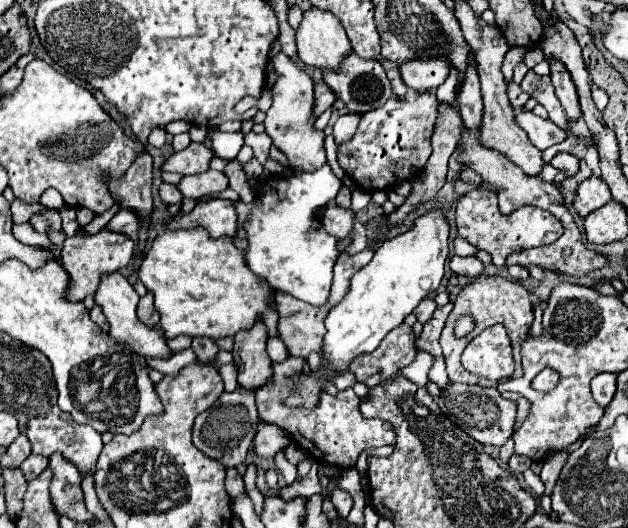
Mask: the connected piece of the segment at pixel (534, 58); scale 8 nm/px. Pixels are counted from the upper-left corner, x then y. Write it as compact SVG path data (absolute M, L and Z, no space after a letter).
M539 46L529 48L529 50L525 52L525 56L523 56L523 62L527 64L527 68L533 68L535 64L539 64L539 62L543 62L543 60L545 60L545 54L543 54L543 50L541 50Z

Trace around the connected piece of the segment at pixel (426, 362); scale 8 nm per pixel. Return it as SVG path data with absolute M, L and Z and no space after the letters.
M417 352L413 364L409 364L401 370L403 370L403 376L409 378L411 382L415 382L417 386L427 386L427 382L429 382L427 372L431 366L433 366L433 356L427 352Z

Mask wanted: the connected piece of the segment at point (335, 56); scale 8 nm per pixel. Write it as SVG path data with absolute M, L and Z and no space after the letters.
M311 8L303 12L303 20L295 32L297 56L303 64L313 64L315 68L339 70L345 54L351 52L349 38L337 22L337 16L321 8Z

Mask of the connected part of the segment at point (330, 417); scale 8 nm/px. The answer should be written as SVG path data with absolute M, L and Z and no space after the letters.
M289 356L283 364L273 364L273 380L261 388L257 388L257 410L259 418L281 426L287 430L287 434L297 442L301 448L311 452L319 462L331 464L337 468L349 468L355 466L359 454L367 448L375 446L393 446L395 444L395 432L389 422L363 418L359 412L359 396L353 392L353 388L339 392L335 396L323 392L319 406L315 410L303 410L303 408L287 408L281 404L281 398L285 398L291 390L291 376L297 374L303 368L303 360Z

